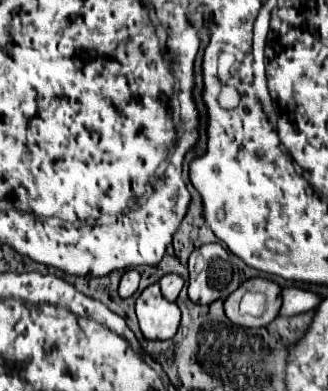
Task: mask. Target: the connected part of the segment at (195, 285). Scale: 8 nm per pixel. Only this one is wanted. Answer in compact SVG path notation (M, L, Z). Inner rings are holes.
M201 245L191 253L187 287L193 303L207 305L217 299L225 299L239 287L239 283L239 269L231 263L223 245Z

